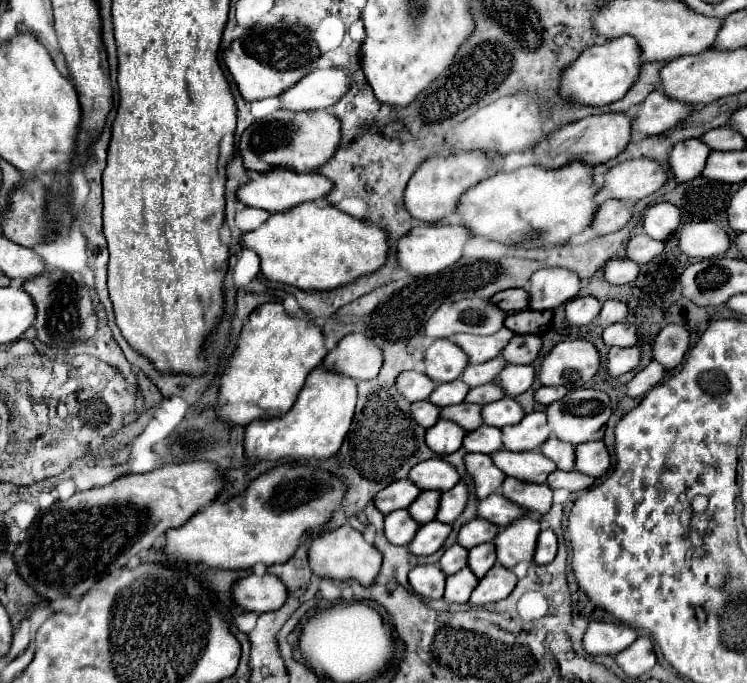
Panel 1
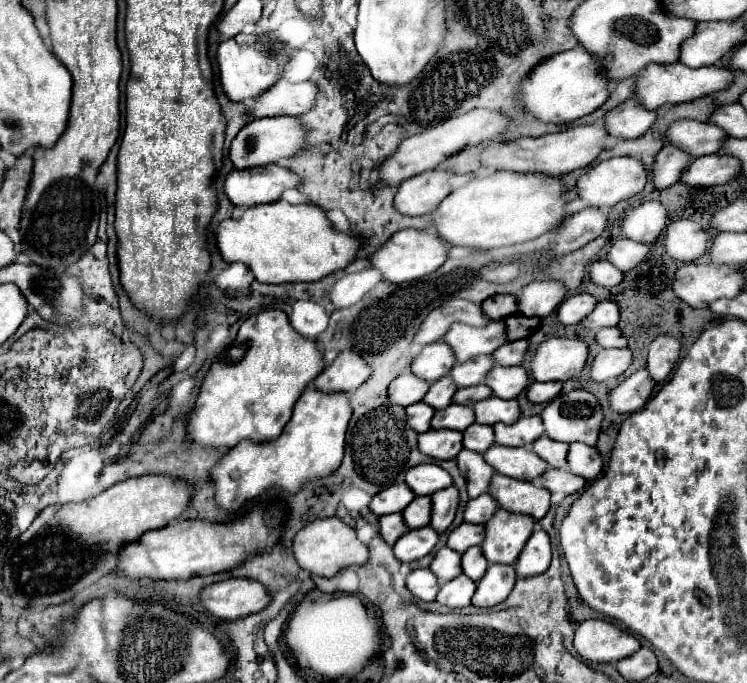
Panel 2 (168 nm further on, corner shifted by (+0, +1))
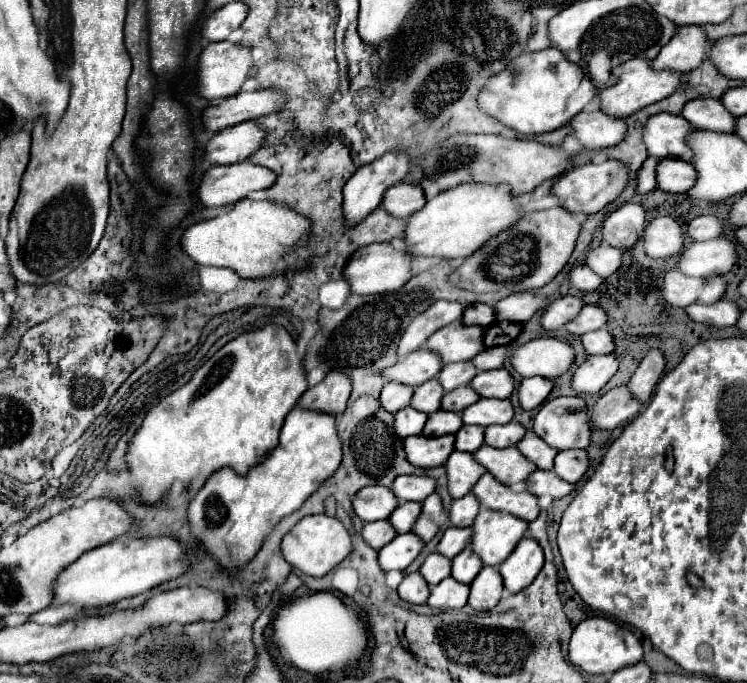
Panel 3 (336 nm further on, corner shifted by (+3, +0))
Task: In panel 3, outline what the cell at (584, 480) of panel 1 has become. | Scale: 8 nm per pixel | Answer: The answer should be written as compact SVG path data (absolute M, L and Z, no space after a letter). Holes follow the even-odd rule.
M537 469L527 477L527 491L533 493L535 497L541 495L551 495L553 499L561 499L565 495L569 495L575 487L563 479L559 479L553 471L543 471Z

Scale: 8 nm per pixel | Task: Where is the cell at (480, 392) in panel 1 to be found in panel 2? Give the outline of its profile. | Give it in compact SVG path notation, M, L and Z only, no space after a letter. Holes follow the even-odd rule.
M480 384L480 386L470 386L470 388L460 388L452 400L456 404L468 404L470 406L470 404L476 404L476 402L490 398L490 396L492 396L492 390L484 384Z

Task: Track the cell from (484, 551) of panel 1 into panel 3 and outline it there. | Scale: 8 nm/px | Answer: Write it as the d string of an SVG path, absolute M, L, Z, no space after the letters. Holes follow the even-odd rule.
M467 547L463 549L455 559L453 559L453 567L451 567L451 577L459 583L469 585L481 571L483 563L481 559Z

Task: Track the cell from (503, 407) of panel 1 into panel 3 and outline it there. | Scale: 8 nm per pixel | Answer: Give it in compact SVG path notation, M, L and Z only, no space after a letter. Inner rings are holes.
M479 399L469 405L461 417L465 425L505 425L513 419L513 407L509 399Z

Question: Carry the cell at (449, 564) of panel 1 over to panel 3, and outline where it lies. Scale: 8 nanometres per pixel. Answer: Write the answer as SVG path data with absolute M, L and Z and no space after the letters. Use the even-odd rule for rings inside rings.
M431 553L431 555L425 559L425 563L421 565L419 573L421 573L423 579L429 583L429 587L433 587L433 585L437 585L441 579L445 579L445 577L451 575L451 561L445 559L445 557L439 555L439 553Z

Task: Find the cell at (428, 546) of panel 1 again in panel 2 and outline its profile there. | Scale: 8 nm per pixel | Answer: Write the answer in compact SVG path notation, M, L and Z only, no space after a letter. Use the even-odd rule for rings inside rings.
M422 526L416 530L408 530L396 544L394 544L394 554L402 562L412 562L420 560L426 554L432 552L432 548L438 542L436 530L432 526Z

